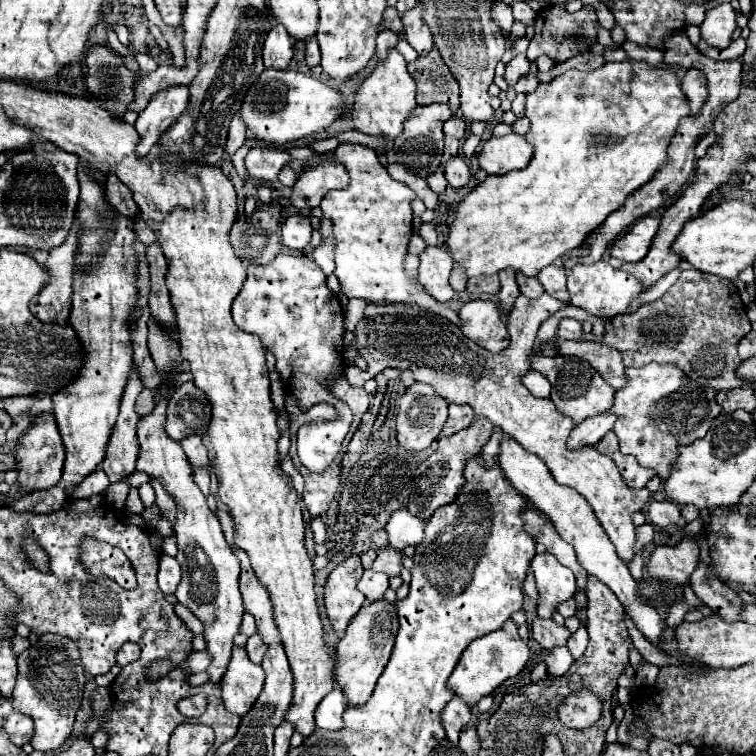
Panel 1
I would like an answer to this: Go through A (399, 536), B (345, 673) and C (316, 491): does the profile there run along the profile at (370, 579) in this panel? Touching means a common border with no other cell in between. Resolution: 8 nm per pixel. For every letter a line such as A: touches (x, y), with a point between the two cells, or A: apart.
A: apart
B: touches (375, 600)
C: apart

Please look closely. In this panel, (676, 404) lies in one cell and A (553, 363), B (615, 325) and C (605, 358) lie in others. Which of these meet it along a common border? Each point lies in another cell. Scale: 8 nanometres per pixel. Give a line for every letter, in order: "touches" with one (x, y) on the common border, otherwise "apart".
A: touches (613, 400)
B: touches (681, 369)
C: touches (625, 380)

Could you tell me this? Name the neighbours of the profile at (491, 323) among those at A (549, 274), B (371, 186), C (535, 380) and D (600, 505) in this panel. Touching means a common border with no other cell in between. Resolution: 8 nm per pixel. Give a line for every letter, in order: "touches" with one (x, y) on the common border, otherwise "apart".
A: apart
B: touches (460, 319)
C: apart
D: touches (483, 346)

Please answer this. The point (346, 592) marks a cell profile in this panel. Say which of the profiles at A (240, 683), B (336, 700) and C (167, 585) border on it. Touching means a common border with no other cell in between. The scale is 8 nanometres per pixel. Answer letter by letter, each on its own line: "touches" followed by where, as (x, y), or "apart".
A: apart
B: apart
C: apart

